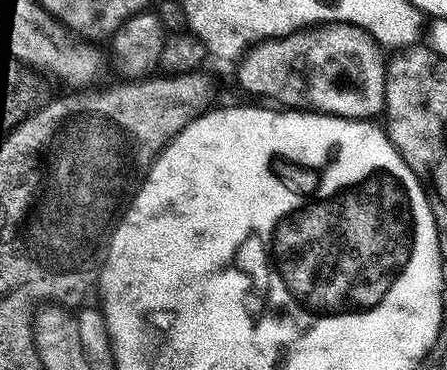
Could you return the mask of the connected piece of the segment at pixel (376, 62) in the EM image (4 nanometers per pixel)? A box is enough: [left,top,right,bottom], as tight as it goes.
[237,20,386,119]

